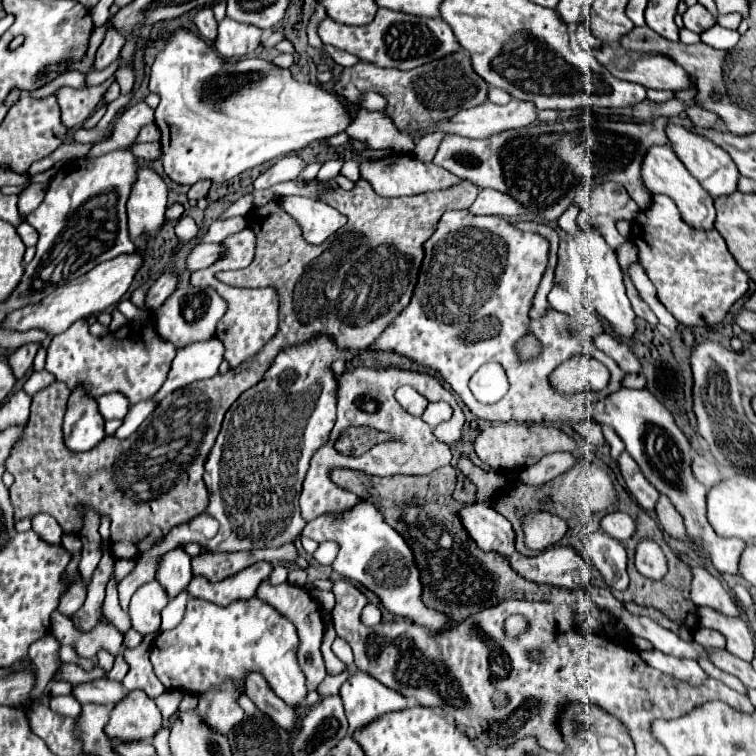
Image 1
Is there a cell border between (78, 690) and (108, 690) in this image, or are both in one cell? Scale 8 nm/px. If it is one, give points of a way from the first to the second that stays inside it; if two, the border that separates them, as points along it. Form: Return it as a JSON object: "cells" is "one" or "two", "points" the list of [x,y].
{"cells":"one","points":[[83,693]]}

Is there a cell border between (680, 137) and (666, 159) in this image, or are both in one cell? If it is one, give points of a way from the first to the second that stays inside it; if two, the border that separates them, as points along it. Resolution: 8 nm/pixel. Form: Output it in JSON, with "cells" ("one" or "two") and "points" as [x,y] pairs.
{"cells":"two","points":[[672,146],[675,155],[679,157],[683,165],[687,167],[693,174],[693,177],[699,181],[701,187],[714,200]]}

